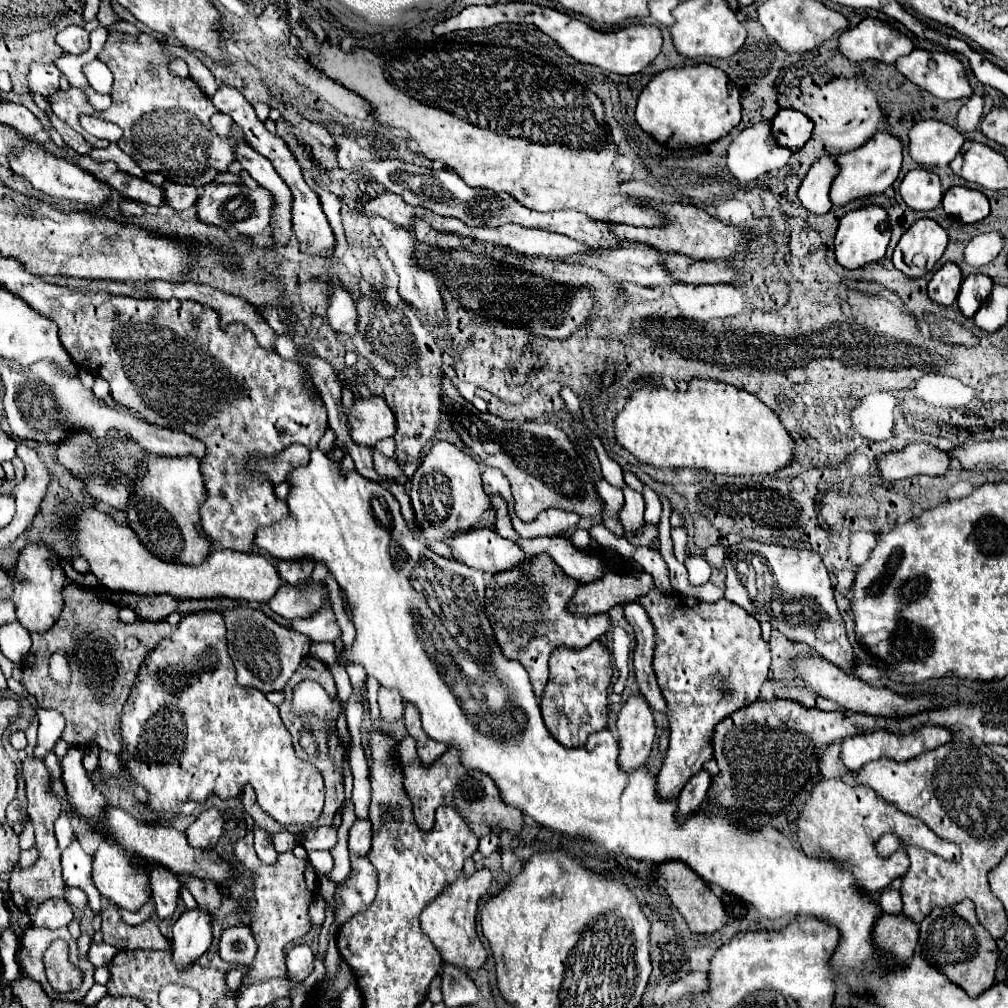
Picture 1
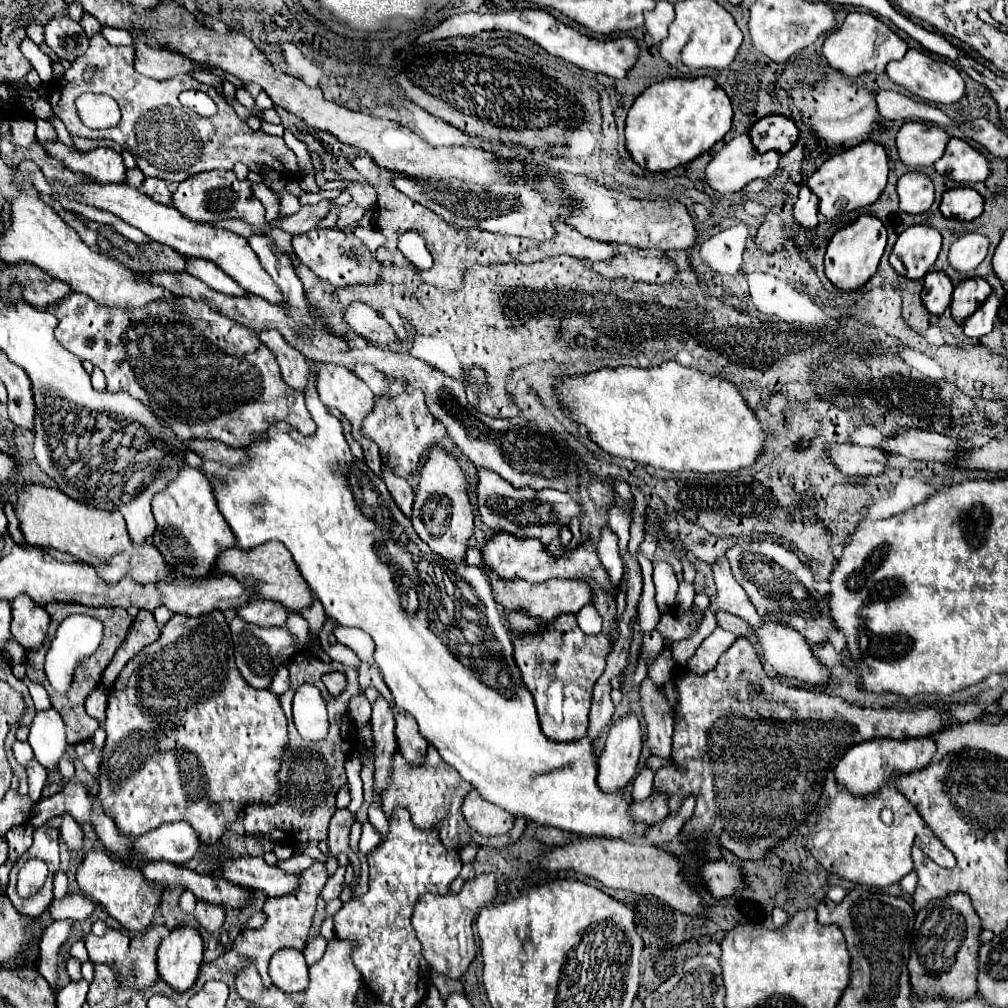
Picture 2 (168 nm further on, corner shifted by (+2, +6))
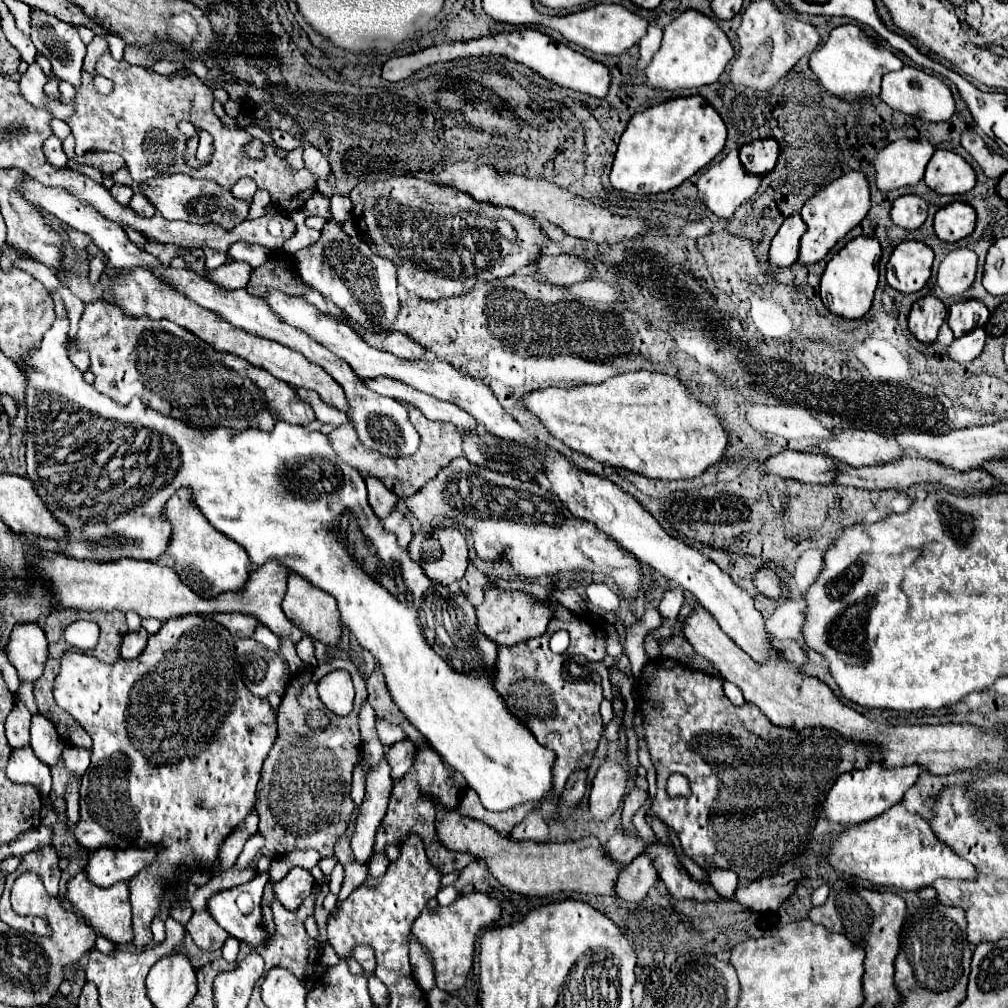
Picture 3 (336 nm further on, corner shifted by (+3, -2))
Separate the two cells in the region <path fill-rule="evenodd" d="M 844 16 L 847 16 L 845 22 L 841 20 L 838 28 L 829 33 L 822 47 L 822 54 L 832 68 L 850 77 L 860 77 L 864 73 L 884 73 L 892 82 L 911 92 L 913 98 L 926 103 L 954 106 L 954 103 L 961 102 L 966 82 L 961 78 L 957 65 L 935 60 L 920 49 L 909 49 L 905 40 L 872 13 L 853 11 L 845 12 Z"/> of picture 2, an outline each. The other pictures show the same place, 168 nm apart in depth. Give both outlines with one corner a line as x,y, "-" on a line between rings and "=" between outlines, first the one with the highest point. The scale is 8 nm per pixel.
849,12
845,22
829,33
823,44
823,55
832,68
850,77
860,77
864,73
884,73
889,62
901,60
909,46
893,30
885,26
880,18
872,13
=
908,49
901,60
889,62
884,70
884,74
889,79
905,87
912,93
913,98
926,101
926,103
936,104
938,106
954,106
954,103
961,102
962,96
966,90
966,82
961,78
959,67
955,64
935,60
921,52
920,49

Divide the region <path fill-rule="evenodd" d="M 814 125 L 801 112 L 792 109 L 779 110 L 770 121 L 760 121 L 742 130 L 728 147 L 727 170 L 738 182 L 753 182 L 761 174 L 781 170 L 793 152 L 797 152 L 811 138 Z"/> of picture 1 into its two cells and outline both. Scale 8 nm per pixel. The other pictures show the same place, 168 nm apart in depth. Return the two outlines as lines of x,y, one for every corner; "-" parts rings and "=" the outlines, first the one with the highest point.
792,109
779,110
770,120
771,133
778,146
797,152
811,138
814,125
801,112
=
760,121
742,130
739,136
731,142
726,157
726,168
729,174
735,176
738,182
753,182
753,180
757,180
761,174
769,174
769,172
773,172
773,170
781,170
791,156
791,150
778,146
777,141
771,133
771,122

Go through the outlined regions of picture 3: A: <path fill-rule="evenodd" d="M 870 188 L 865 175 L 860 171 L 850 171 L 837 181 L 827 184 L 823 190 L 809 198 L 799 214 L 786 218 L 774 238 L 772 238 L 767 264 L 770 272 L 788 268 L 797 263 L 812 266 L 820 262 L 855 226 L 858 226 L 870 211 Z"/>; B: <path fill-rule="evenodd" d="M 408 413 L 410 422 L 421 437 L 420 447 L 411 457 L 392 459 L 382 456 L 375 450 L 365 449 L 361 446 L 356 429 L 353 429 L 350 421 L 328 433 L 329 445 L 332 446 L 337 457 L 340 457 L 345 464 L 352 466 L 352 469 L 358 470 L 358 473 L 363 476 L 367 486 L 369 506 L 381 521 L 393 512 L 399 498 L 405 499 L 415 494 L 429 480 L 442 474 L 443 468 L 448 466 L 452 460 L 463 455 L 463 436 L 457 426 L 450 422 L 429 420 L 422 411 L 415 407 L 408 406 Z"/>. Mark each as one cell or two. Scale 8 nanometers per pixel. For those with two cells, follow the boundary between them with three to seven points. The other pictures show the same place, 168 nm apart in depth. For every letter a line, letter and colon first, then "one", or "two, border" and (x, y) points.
A: two, border (799, 213), (803, 221), (804, 231), (800, 235), (796, 247), (796, 262)
B: two, border (362, 475), (375, 476), (399, 497)

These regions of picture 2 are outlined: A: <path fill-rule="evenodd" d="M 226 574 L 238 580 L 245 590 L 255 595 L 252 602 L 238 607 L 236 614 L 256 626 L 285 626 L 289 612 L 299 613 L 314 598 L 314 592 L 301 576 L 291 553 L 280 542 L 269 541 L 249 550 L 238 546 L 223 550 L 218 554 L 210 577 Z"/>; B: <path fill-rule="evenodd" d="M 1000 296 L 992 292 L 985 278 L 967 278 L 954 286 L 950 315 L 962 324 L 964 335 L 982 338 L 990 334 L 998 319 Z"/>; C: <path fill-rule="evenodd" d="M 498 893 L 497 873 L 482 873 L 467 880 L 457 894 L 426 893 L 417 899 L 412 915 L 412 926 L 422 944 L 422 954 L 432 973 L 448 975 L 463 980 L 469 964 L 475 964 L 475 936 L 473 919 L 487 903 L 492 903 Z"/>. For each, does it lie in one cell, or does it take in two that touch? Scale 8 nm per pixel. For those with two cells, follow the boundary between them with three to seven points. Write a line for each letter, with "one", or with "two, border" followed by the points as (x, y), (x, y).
A: two, border (255, 597), (260, 596), (263, 599), (279, 601), (289, 611)
B: two, border (992, 292), (977, 308), (961, 323)
C: one

